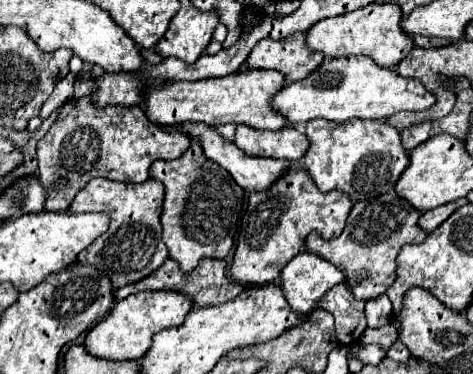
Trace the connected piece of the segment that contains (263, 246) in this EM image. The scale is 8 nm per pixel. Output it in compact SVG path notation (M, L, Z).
M291 163L289 169L273 183L273 187L269 187L261 193L251 193L249 203L247 203L247 211L241 219L237 249L235 249L233 263L231 263L231 279L239 281L243 285L265 285L265 283L275 281L279 277L279 273L283 271L283 267L303 249L305 237L311 231L319 231L325 239L339 237L341 229L347 223L351 207L353 207L353 203L351 203L347 193L341 193L341 191L323 193L323 191L319 191L317 185L313 183L313 179L305 173L305 169Z

